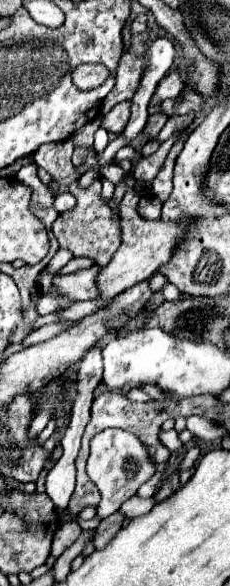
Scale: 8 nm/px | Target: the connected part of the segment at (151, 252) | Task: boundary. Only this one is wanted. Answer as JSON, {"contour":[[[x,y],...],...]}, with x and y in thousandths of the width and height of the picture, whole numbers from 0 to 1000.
{"contour":[[[561,326],[543,329],[535,343],[526,343],[526,422],[509,425],[509,432],[491,435],[491,445],[457,456],[439,456],[422,483],[439,490],[439,510],[474,510],[491,503],[535,500],[543,493],[648,476],[657,469],[674,469],[691,462],[700,452],[717,452],[717,445],[735,445],[735,439],[752,439],[752,425],[770,425],[770,411],[787,411],[787,404],[813,404],[813,381],[787,377],[630,377],[604,370],[596,363],[596,346],[604,346],[604,329],[596,326]]]}

